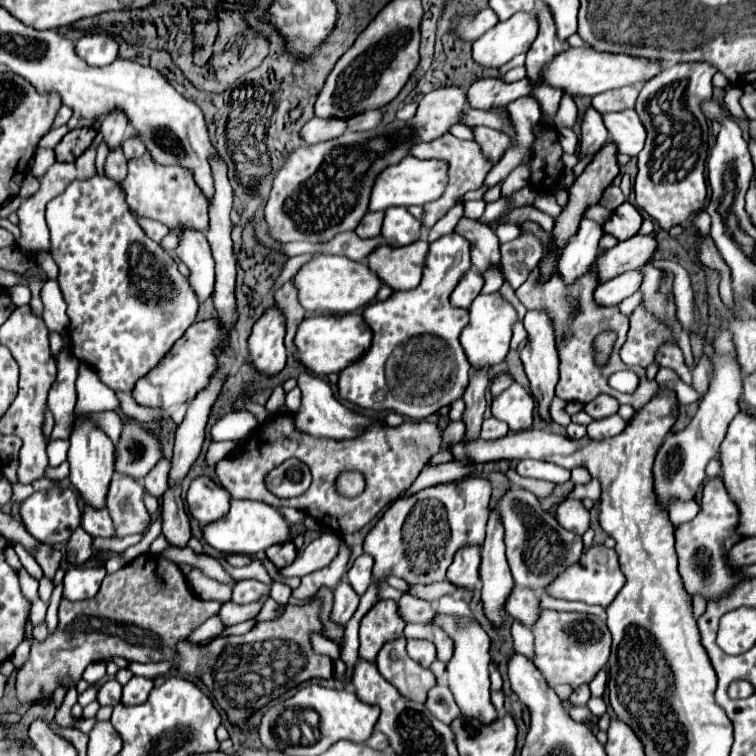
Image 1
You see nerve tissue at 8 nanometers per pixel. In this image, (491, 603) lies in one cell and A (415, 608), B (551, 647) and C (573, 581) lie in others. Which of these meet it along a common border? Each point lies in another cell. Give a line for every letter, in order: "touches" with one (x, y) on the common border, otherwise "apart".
A: apart
B: apart
C: apart

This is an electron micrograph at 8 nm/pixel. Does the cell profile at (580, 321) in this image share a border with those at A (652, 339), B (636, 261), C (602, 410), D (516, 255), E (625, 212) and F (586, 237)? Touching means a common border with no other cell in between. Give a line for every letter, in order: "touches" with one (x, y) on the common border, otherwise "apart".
A: touches (622, 346)
B: touches (597, 273)
C: touches (607, 394)
D: touches (527, 277)
E: apart
F: touches (574, 280)

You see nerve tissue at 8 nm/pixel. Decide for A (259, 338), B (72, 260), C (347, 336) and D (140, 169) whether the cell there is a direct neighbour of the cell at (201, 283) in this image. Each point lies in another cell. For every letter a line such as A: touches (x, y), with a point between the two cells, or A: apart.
A: apart
B: touches (192, 290)
C: apart
D: touches (186, 228)

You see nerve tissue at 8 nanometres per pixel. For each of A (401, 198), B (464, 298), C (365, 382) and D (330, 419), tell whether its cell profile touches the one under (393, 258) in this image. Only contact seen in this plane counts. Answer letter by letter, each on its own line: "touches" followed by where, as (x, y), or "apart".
A: apart
B: apart
C: touches (421, 274)
D: apart

